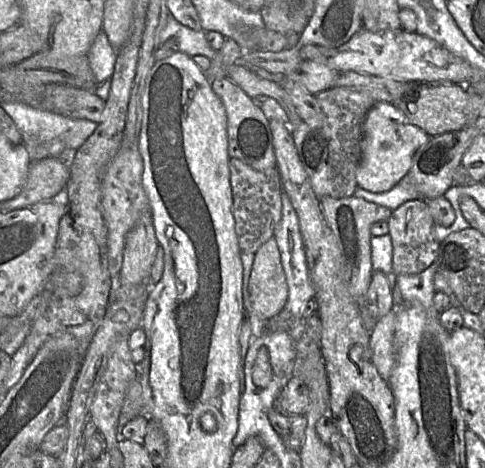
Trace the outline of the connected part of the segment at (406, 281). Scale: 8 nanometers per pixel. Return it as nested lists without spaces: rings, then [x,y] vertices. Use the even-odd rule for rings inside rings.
[[[436,260],[424,271],[413,275],[396,275],[395,284],[402,296],[405,305],[421,305],[425,311],[439,317],[433,307],[435,294],[433,280],[438,266]]]

